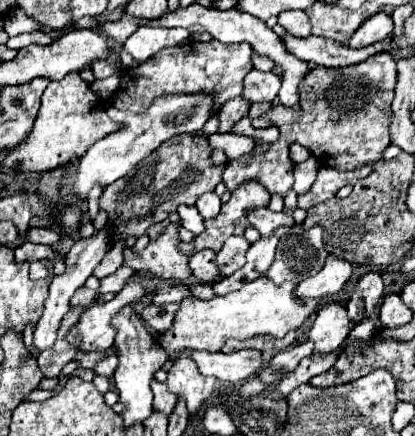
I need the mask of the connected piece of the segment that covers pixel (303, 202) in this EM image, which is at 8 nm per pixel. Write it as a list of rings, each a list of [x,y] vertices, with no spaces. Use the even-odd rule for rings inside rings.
[[[364,165],[364,169],[356,169],[356,171],[338,171],[338,169],[320,167],[312,189],[298,197],[298,207],[310,209],[318,203],[324,203],[326,199],[334,197],[340,187],[354,185],[354,181],[368,177],[368,173],[372,173],[372,167],[368,167],[368,165]]]

